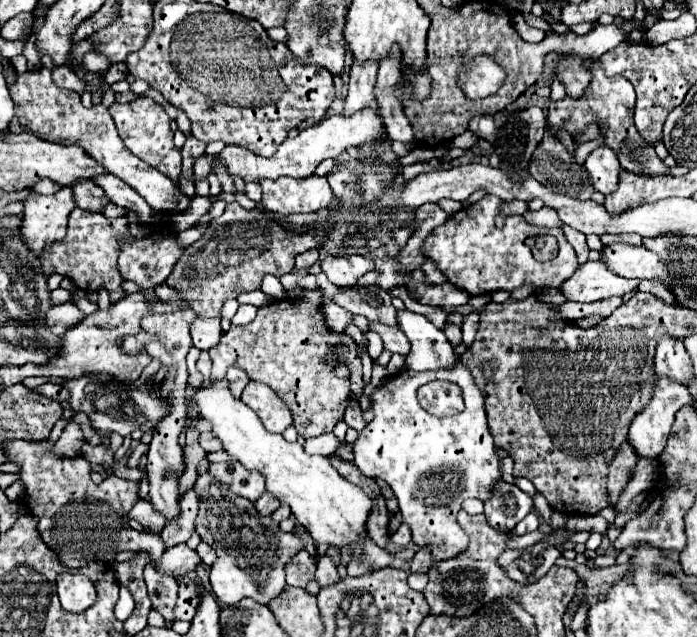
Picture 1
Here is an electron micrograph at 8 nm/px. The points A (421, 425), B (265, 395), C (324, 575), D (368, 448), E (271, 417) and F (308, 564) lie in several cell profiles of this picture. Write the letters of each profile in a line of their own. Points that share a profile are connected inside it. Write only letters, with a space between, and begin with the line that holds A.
A D
B E
C
F

